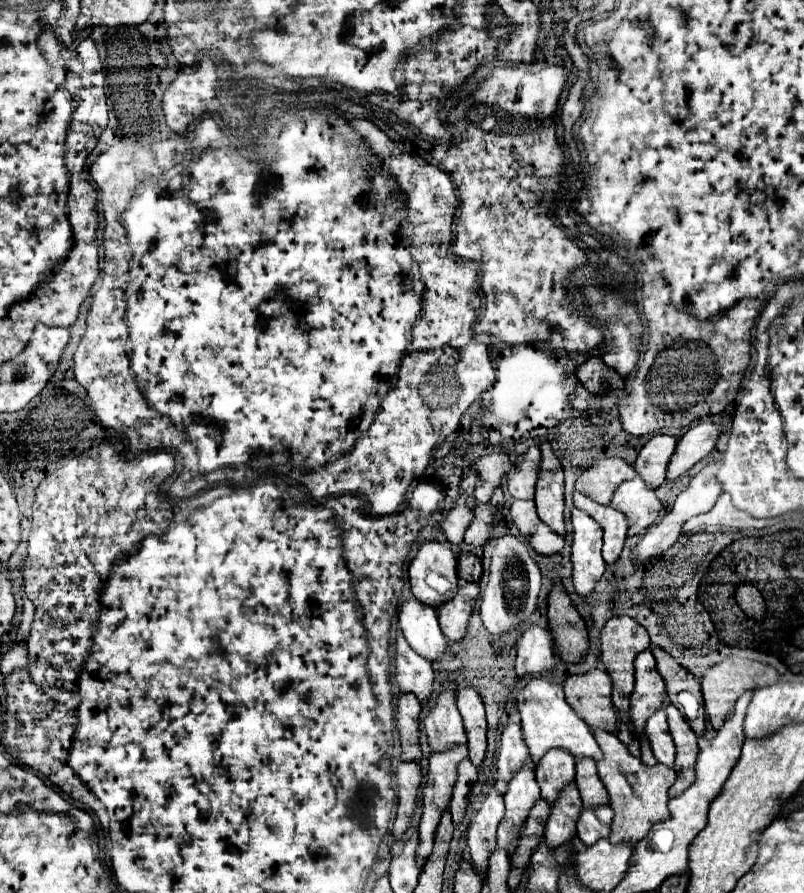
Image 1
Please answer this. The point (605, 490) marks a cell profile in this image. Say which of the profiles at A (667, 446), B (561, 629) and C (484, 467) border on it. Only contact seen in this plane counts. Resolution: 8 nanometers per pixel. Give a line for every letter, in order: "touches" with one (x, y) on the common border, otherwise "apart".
A: touches (634, 468)
B: apart
C: apart

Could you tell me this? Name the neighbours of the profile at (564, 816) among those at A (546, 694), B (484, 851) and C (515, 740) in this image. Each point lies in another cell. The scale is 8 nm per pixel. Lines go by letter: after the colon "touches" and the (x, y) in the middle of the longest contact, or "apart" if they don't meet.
A: apart
B: apart
C: apart

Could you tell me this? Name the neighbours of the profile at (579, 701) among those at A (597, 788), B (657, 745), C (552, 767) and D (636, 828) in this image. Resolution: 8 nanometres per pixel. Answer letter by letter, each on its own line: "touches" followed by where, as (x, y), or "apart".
A: apart
B: apart
C: apart
D: touches (604, 730)

